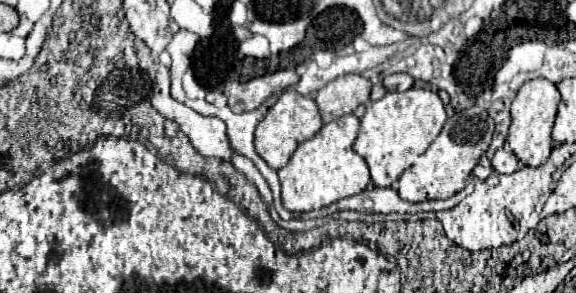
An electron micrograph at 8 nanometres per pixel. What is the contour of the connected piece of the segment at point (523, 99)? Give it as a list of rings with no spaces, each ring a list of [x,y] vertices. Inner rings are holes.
[[[532,79],[524,83],[512,103],[512,125],[508,133],[508,147],[514,151],[514,155],[528,167],[542,165],[550,151],[552,151],[552,125],[558,111],[560,93],[554,83],[548,79]]]

